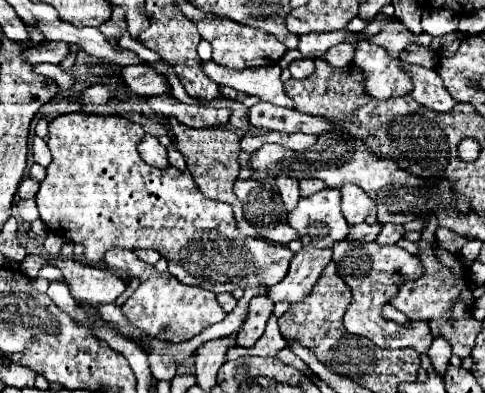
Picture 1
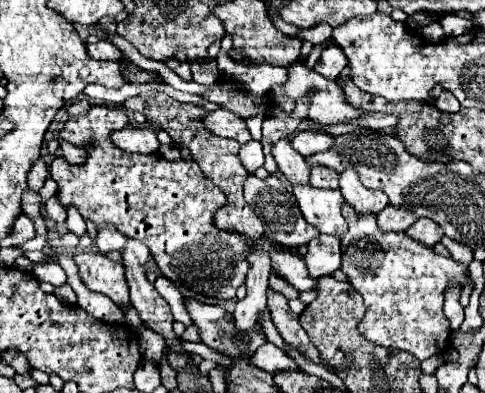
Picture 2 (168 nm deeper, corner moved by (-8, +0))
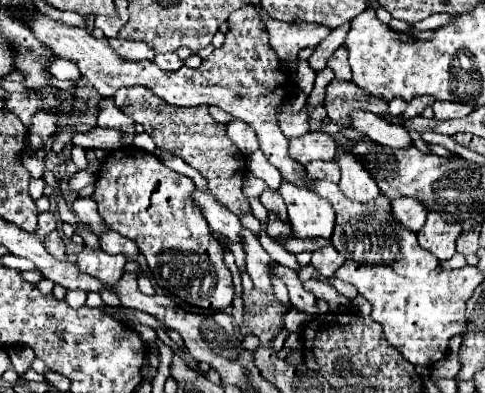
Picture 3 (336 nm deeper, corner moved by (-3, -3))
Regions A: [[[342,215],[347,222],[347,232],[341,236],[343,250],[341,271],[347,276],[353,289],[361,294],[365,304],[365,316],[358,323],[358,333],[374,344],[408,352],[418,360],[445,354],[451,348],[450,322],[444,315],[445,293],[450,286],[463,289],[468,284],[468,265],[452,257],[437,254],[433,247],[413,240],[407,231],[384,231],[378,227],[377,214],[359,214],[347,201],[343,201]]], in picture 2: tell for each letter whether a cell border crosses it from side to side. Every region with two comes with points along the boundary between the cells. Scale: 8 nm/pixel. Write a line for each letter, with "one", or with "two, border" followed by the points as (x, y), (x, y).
A: one

